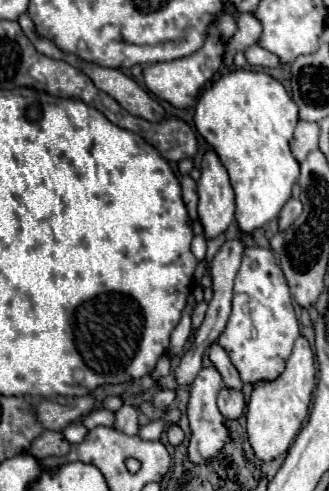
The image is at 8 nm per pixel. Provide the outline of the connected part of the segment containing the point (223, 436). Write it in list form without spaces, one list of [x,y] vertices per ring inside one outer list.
[[[214,366],[202,368],[192,384],[190,402],[188,402],[188,420],[190,420],[190,428],[192,428],[192,440],[188,446],[188,454],[190,454],[190,460],[194,464],[202,464],[208,458],[218,456],[222,446],[228,440],[228,428],[224,426],[224,416],[220,414],[220,410],[216,406],[216,396],[222,390],[222,386],[224,386],[222,376]]]

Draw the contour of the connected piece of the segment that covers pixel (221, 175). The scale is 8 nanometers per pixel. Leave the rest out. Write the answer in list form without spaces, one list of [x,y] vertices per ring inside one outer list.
[[[208,148],[202,156],[202,176],[198,180],[198,216],[206,238],[222,234],[234,220],[234,190],[218,154]]]

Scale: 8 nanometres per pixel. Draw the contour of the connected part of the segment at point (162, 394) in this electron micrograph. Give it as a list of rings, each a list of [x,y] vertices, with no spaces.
[[[158,390],[152,398],[152,406],[158,408],[158,410],[166,410],[176,398],[176,392],[174,390]]]

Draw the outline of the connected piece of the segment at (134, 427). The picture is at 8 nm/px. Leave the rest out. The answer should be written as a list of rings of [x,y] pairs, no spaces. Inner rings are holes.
[[[124,404],[118,412],[116,412],[116,422],[114,428],[128,434],[128,436],[136,436],[140,430],[140,422],[138,422],[138,412],[134,406]]]

